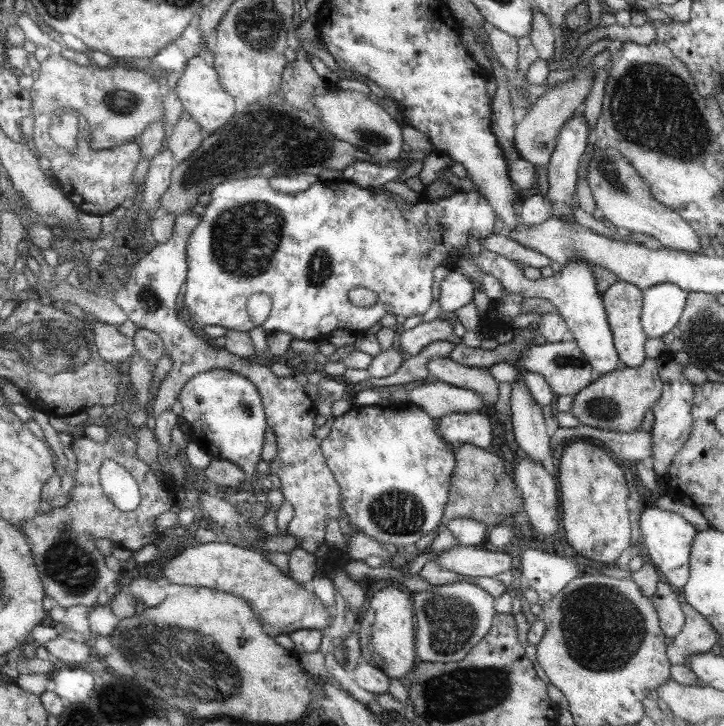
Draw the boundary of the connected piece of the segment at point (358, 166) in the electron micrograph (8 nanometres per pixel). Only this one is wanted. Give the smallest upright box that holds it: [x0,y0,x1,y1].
[341,160,406,190]

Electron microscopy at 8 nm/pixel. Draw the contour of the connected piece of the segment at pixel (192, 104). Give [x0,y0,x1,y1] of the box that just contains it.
[172,57,234,134]

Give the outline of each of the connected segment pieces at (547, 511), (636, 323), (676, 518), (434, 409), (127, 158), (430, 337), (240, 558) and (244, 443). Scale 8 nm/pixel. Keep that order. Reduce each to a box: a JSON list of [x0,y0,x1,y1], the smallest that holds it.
[[513,458,557,538],[602,280,646,368],[639,506,695,587],[407,381,484,420],[33,114,141,216],[399,318,461,357],[161,540,333,638],[176,369,268,480]]

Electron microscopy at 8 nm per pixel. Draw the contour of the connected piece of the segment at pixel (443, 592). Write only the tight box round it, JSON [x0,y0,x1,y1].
[415,577,495,663]

